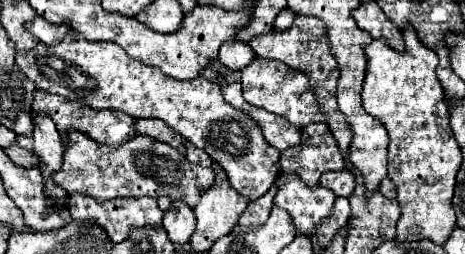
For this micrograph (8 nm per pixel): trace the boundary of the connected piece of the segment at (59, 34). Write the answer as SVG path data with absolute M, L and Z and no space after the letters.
M35 16L29 22L29 26L25 26L25 30L29 34L33 34L39 42L49 44L49 46L61 42L61 38L67 34L67 26L65 24L63 26L53 26L51 22L45 22L45 18L41 18L41 16Z

